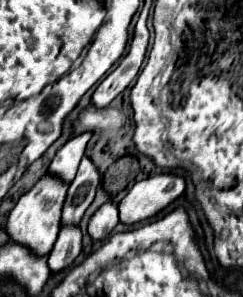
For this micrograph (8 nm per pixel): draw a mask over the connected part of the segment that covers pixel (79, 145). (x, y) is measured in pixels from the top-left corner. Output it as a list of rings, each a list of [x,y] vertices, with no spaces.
[[[90,132],[86,134],[80,134],[80,136],[74,136],[72,140],[68,140],[54,156],[50,168],[48,168],[48,174],[52,176],[60,176],[60,180],[64,180],[66,184],[72,182],[72,178],[76,176],[76,170],[78,170],[78,164],[84,156],[84,150],[86,150],[86,144],[88,140],[92,138]]]

